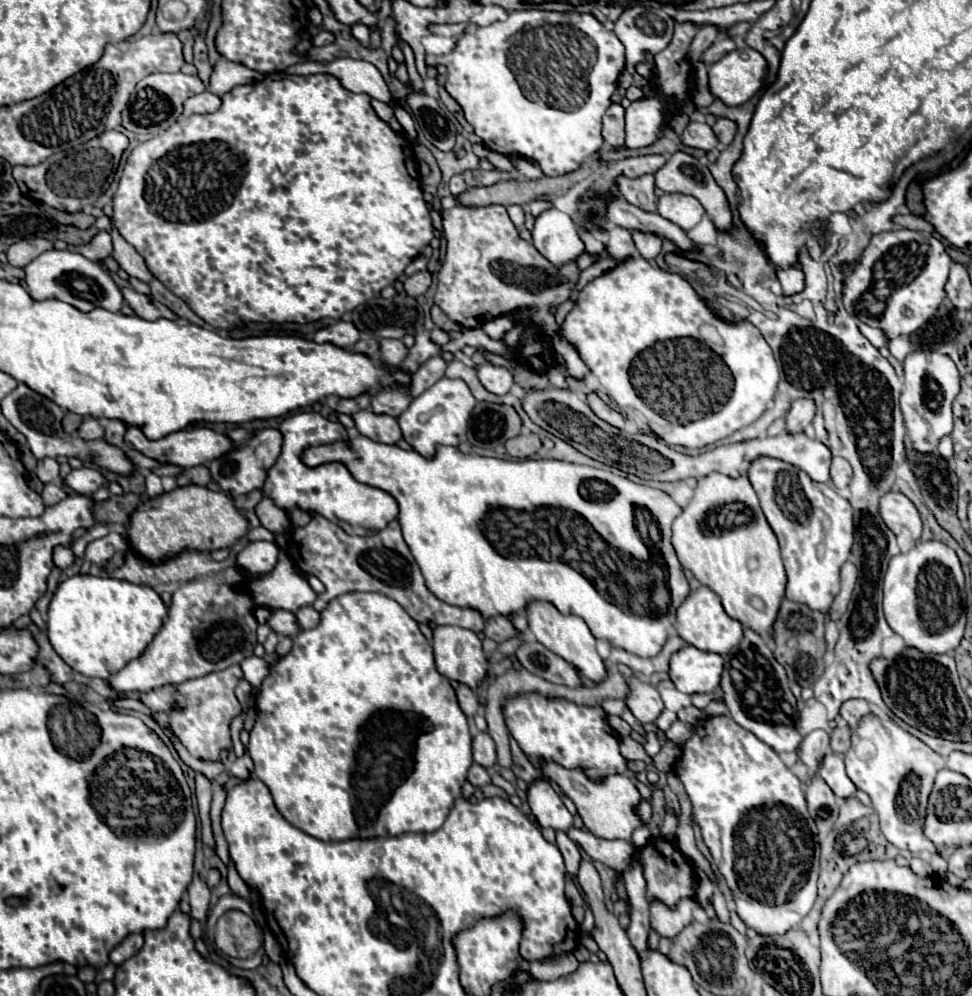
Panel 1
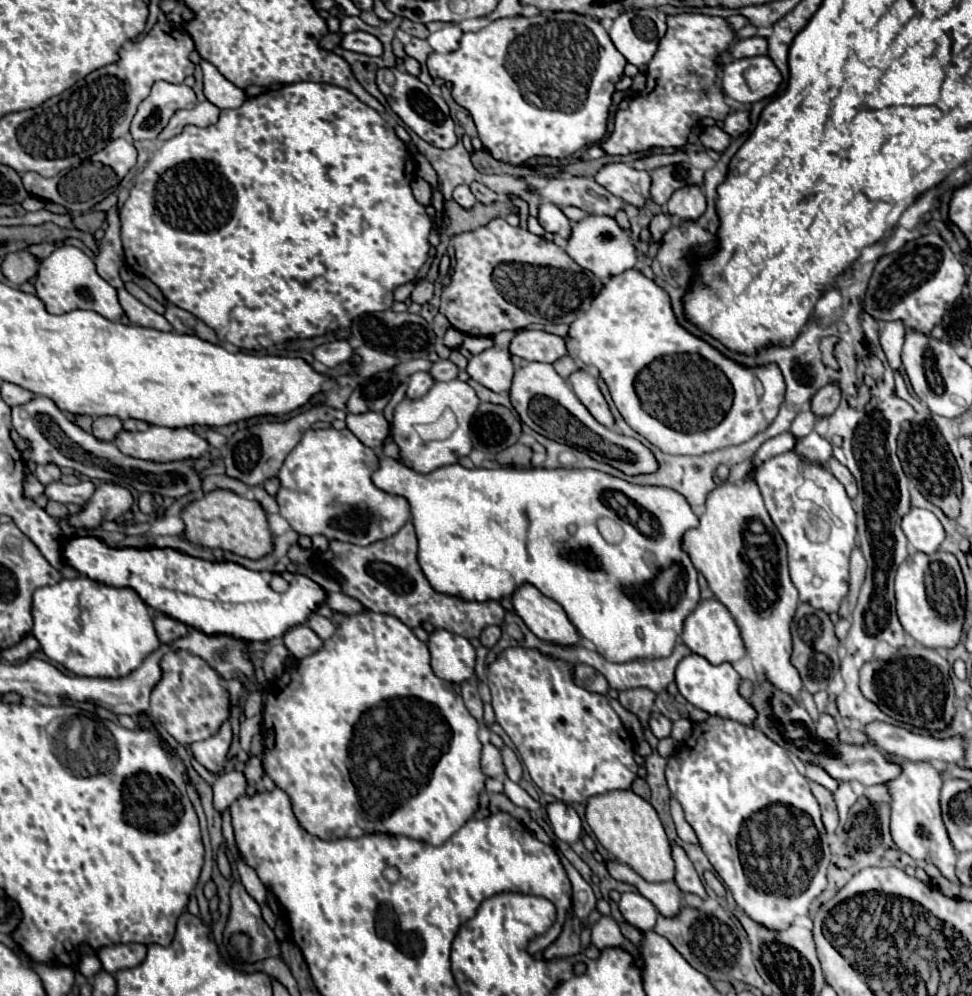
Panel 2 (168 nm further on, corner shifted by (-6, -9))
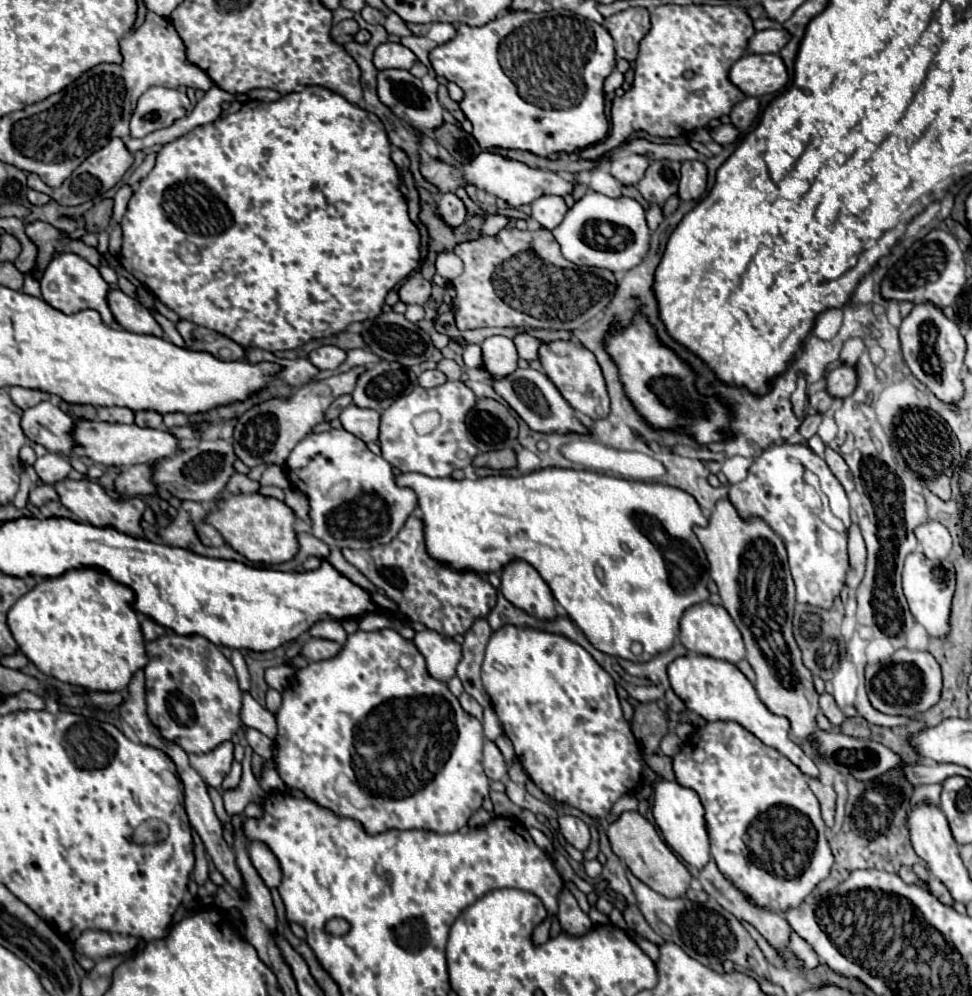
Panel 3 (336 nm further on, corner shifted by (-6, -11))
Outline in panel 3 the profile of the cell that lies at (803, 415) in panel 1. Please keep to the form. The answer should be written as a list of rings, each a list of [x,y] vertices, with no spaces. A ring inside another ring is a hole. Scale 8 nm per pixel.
[[[841,364],[839,368],[835,368],[829,376],[827,376],[827,394],[831,398],[847,398],[853,394],[857,386],[857,374],[855,368]]]

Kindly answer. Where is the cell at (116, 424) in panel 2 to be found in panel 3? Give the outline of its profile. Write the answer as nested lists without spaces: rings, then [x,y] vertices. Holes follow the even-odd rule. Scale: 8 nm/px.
[[[97,408],[97,418],[103,422],[115,422],[115,424],[133,424],[133,410],[129,408]]]

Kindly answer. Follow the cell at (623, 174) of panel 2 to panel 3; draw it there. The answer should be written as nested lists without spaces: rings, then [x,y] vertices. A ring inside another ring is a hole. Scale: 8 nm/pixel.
[[[619,156],[613,158],[609,164],[609,174],[619,180],[623,186],[635,186],[639,182],[639,178],[643,178],[645,170],[649,166],[649,160],[645,156]]]

